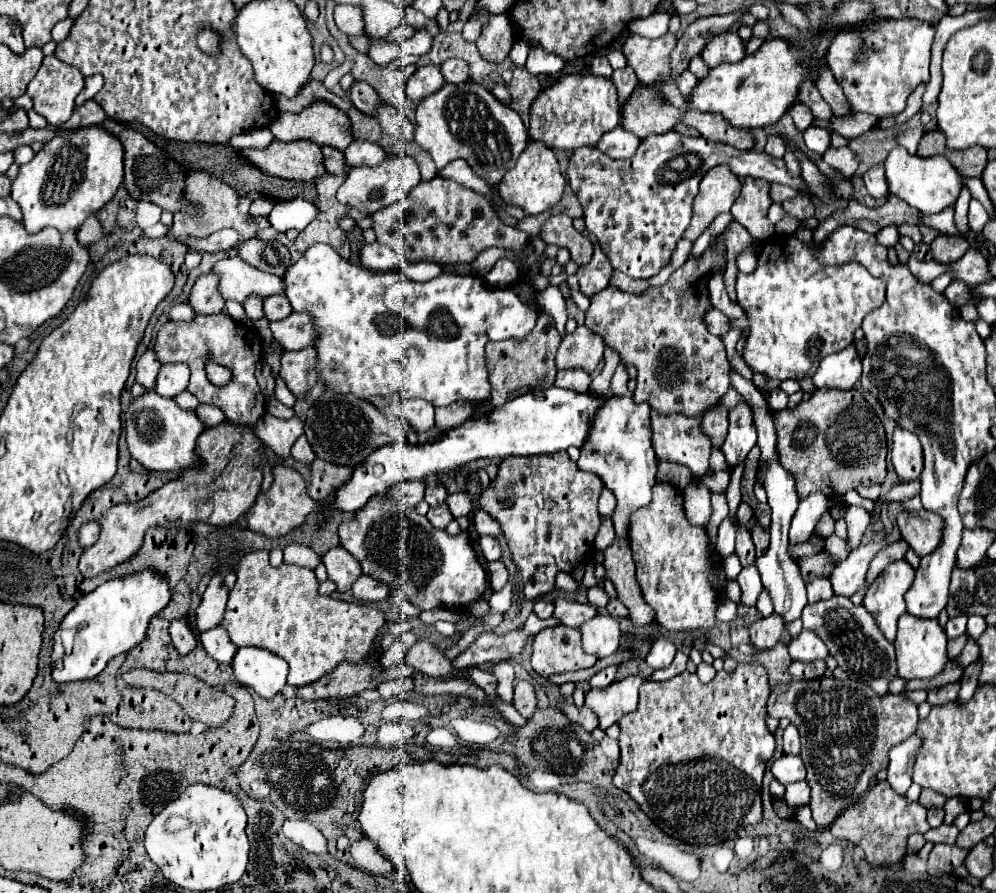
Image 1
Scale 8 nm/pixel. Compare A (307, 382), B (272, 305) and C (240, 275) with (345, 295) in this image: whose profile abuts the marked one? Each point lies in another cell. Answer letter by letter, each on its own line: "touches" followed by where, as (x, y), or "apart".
A: touches (315, 364)
B: touches (289, 300)
C: touches (283, 284)

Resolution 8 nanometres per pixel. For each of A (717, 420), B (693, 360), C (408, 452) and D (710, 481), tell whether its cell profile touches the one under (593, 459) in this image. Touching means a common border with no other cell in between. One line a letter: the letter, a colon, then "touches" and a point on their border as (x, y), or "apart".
A: apart
B: touches (642, 402)
C: touches (591, 424)
D: apart

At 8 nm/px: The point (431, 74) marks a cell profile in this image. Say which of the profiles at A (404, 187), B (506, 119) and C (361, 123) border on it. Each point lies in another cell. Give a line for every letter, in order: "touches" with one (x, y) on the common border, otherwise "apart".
A: apart
B: touches (430, 94)
C: apart

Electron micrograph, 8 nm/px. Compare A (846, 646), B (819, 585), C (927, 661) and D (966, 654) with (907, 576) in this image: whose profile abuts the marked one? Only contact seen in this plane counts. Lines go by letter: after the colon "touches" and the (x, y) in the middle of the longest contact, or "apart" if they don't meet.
A: touches (876, 624)
B: apart
C: touches (897, 626)
D: apart

